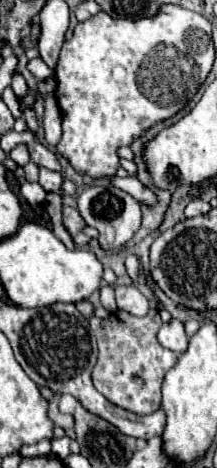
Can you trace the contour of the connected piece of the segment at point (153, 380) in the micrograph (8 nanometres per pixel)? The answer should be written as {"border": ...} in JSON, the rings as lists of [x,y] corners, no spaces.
{"border":[[[151,308],[147,316],[137,318],[125,312],[115,312],[111,318],[91,318],[91,328],[97,330],[99,360],[93,370],[95,388],[119,408],[131,410],[135,414],[151,414],[161,406],[161,384],[165,372],[175,366],[177,354],[165,350],[157,342],[157,332],[161,328],[159,310]]]}

